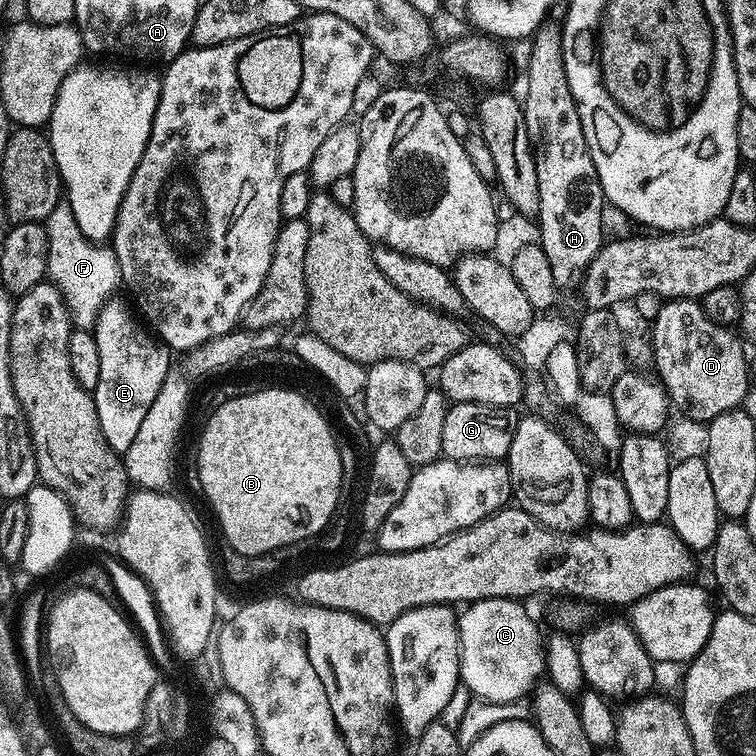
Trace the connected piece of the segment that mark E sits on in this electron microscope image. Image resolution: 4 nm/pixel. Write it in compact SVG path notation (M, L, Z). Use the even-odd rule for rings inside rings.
M109 299L103 305L92 328L99 352L99 378L92 393L103 436L110 447L123 454L169 377L172 354L167 347L159 349L159 343L149 331L138 329L127 306L116 299Z

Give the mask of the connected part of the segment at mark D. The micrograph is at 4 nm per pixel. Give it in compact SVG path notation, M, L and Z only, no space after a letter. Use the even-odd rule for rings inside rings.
M672 298L660 307L658 318L651 321L650 339L654 351L654 364L660 370L662 387L669 401L681 408L689 420L707 422L723 412L735 412L748 396L748 360L744 348L722 324L710 322L699 303L692 298Z

